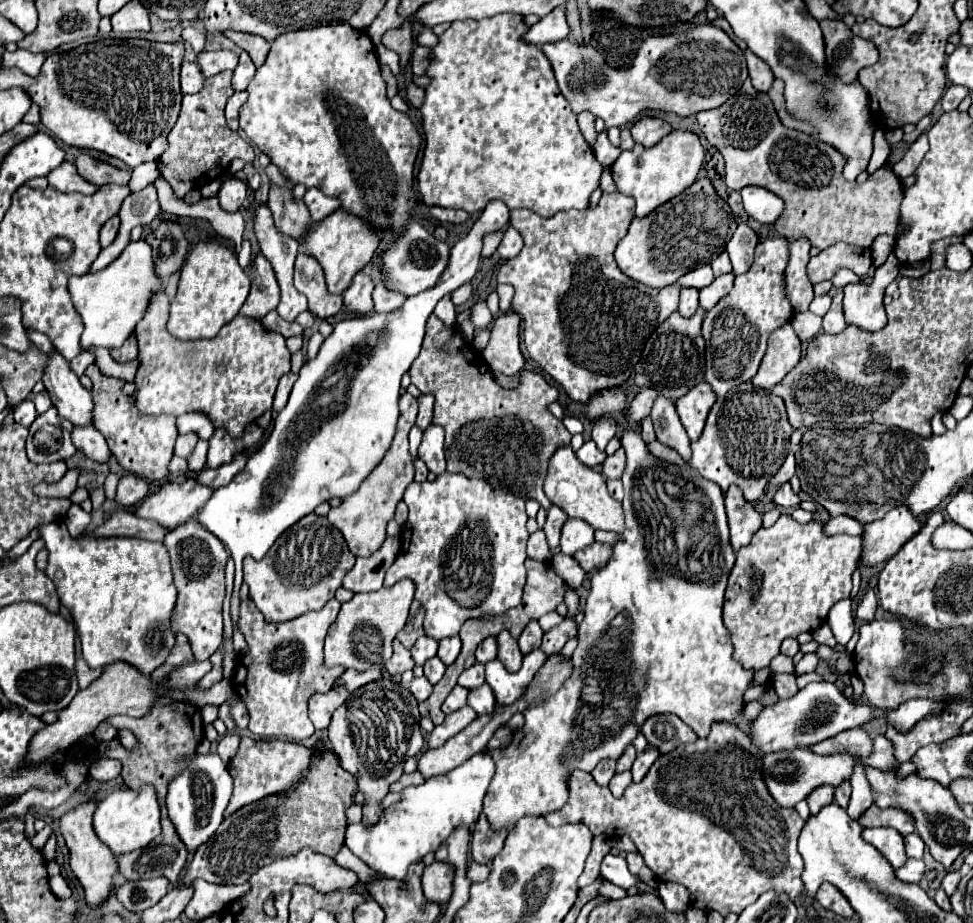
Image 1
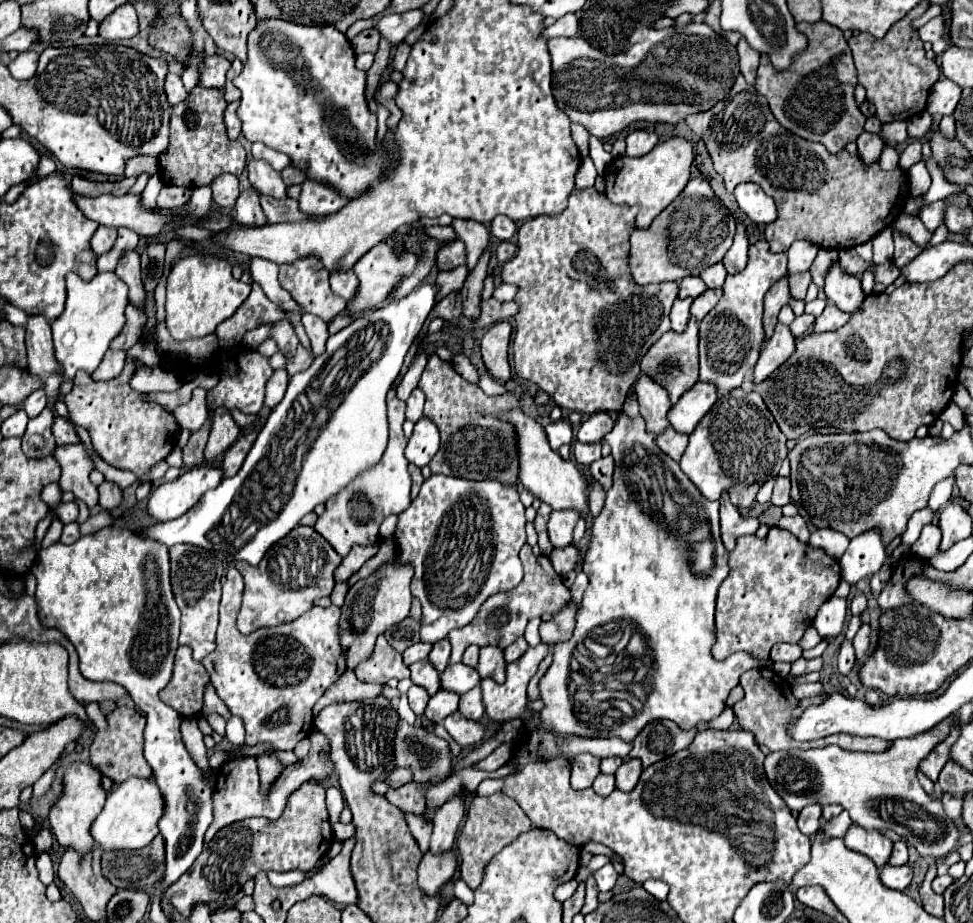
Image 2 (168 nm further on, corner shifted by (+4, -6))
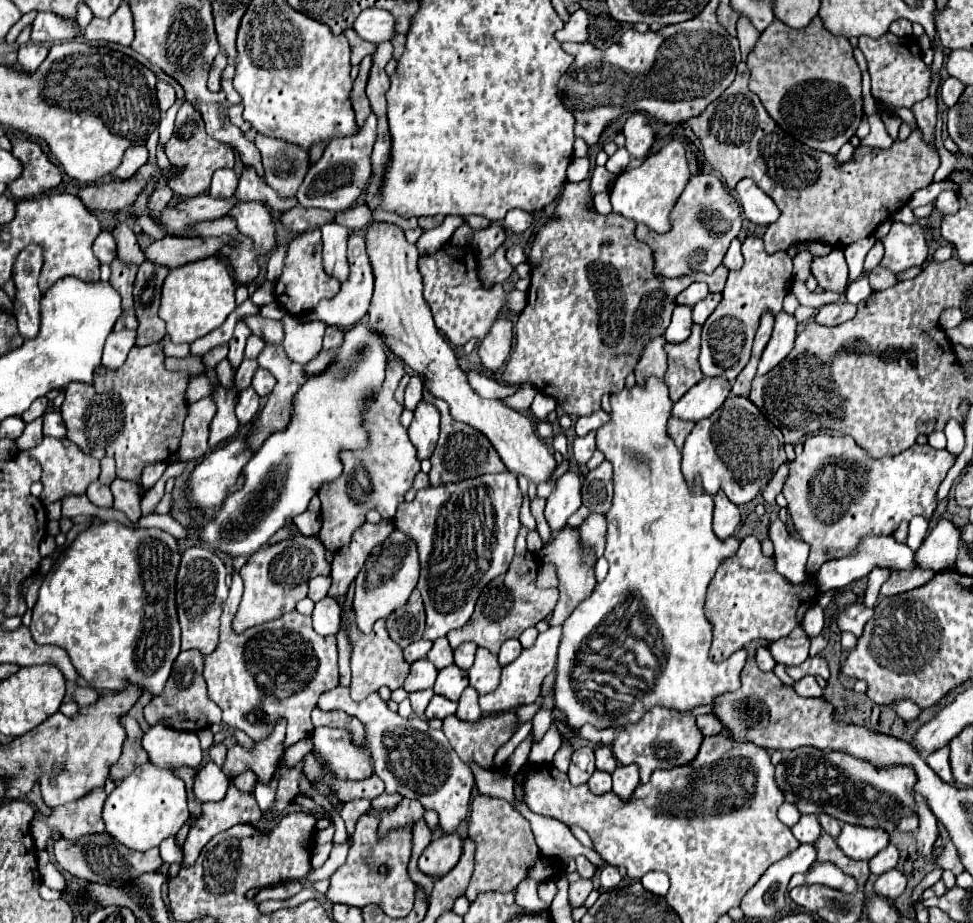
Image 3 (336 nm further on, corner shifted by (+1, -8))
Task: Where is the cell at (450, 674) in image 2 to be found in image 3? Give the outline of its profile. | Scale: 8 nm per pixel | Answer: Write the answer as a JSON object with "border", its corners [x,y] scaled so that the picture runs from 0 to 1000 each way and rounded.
{"border":[[[462,720],[462,723],[456,723],[450,727],[450,736],[446,742],[446,749],[450,753],[460,755],[462,759],[471,759],[479,744],[481,744],[479,727],[475,727],[471,720]]]}

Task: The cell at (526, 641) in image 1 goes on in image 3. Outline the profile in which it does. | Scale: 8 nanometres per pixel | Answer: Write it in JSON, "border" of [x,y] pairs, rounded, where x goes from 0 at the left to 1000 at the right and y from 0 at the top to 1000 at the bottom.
{"border":[[[524,692],[524,694],[520,694],[520,697],[516,699],[514,707],[512,707],[514,720],[518,723],[518,720],[526,718],[526,716],[528,716],[528,714],[530,714],[534,707],[536,707],[536,699],[532,697],[532,692]]]}

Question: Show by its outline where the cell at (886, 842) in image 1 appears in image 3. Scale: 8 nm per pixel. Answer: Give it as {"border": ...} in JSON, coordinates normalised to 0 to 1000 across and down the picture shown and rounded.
{"border":[[[869,892],[865,896],[865,902],[861,905],[859,913],[867,922],[867,926],[872,926],[876,931],[894,933],[896,926],[902,926],[902,922],[906,922],[915,915],[915,907],[909,898],[878,896],[878,894]]]}

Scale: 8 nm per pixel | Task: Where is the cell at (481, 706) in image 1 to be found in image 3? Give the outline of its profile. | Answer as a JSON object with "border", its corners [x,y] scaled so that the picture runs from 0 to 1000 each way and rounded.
{"border":[[[479,744],[473,759],[471,759],[471,770],[469,777],[475,781],[491,781],[495,777],[495,770],[491,766],[491,751],[487,744]]]}

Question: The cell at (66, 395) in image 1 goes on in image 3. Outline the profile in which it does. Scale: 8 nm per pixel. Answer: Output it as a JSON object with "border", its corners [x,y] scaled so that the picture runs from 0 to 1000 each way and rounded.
{"border":[[[27,268],[14,285],[14,307],[16,307],[16,326],[14,343],[18,348],[18,359],[25,367],[35,367],[41,354],[41,324],[39,296],[43,291],[43,270]]]}

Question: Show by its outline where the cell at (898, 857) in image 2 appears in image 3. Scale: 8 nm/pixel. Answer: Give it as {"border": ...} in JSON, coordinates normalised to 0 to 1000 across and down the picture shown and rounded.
{"border":[[[913,915],[898,931],[894,931],[894,944],[898,948],[906,948],[906,946],[919,941],[923,937],[923,933],[925,933],[925,920],[921,915]]]}

